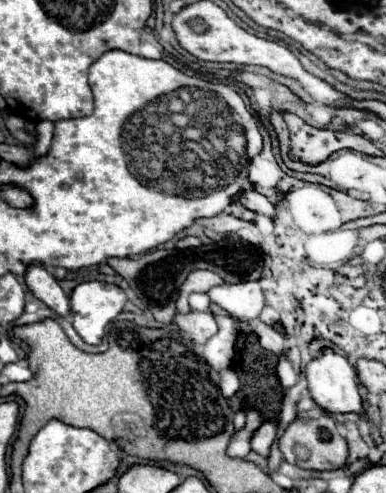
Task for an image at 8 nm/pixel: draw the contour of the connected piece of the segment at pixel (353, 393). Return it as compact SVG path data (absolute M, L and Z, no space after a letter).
M324 349L320 357L316 357L314 361L308 363L306 367L306 379L308 379L308 391L310 397L330 415L338 415L338 413L362 413L362 397L358 393L358 377L356 377L356 369L354 365L334 353L332 349Z

